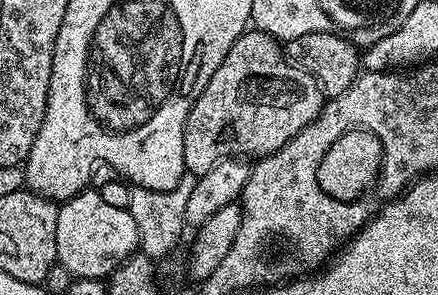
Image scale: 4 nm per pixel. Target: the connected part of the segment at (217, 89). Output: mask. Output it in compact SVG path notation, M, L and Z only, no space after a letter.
M248 29L225 53L225 61L217 65L217 73L209 77L209 85L189 109L183 134L183 166L198 177L222 159L271 155L314 122L324 102L319 80L287 58L280 40Z

